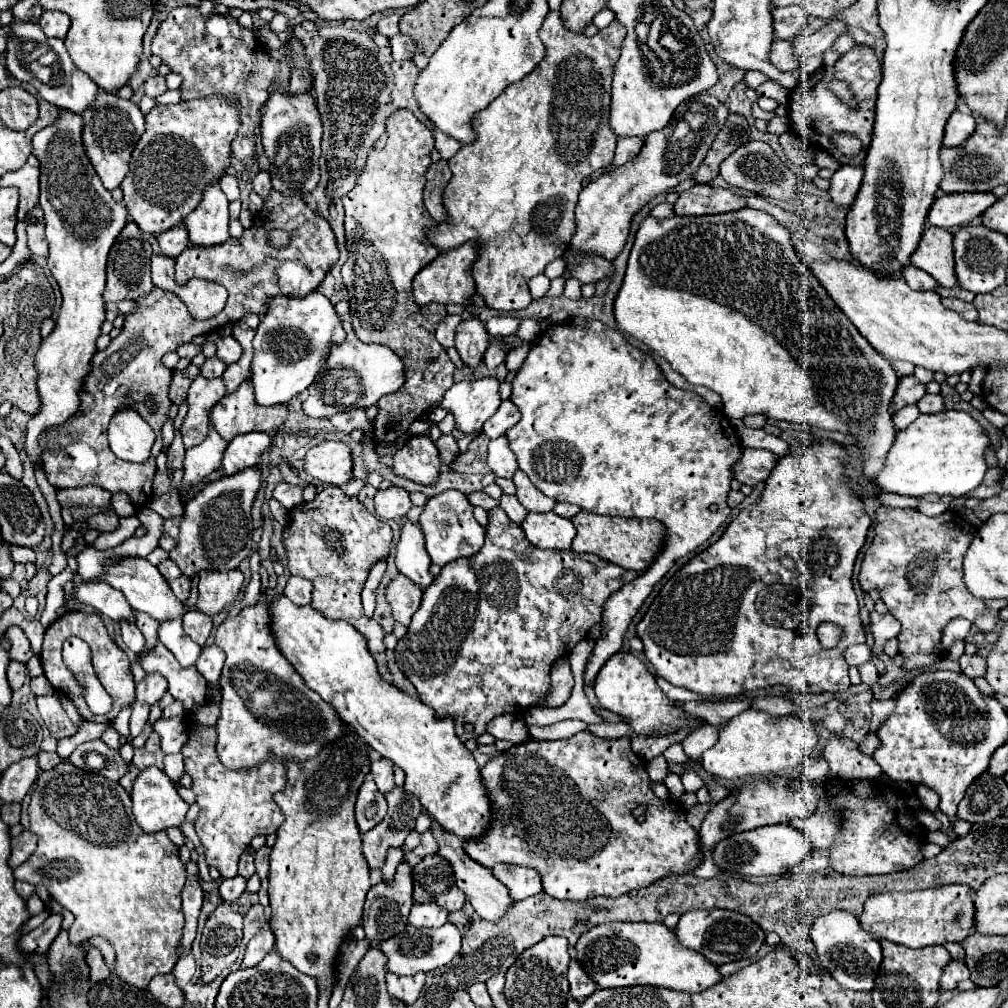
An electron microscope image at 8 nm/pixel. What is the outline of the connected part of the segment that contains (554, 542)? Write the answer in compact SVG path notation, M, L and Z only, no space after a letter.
M555 512L545 514L527 514L521 522L521 530L527 536L527 540L537 548L571 548L571 542L575 538L575 526L571 520L557 516Z

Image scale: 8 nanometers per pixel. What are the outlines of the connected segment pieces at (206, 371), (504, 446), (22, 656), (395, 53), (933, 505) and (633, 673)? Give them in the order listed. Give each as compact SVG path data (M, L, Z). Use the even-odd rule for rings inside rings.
M217 356L207 358L205 364L201 366L201 376L205 378L215 378L215 376L221 376L223 372L225 372L225 364Z
M499 436L489 442L487 466L493 470L495 476L501 476L501 478L511 478L515 474L517 460L515 460L515 454L509 448L509 442L505 436Z
M13 626L13 628L9 628L9 630L5 632L5 636L7 636L9 642L11 642L11 650L9 650L11 660L29 662L29 658L35 656L35 652L31 650L31 644L29 644L29 640L27 640L27 636L25 636L25 632L23 632L21 628Z
M397 34L389 40L393 60L411 60L413 56L413 40L405 38L405 34Z
M921 498L917 510L923 512L925 516L937 516L937 514L943 514L947 508L949 508L949 506L947 506L945 502L941 502L941 500L939 500L939 502L927 502L927 500Z
M617 652L613 654L599 670L595 682L595 696L601 704L601 708L611 710L625 718L625 722L631 726L631 732L637 736L655 736L663 728L671 728L673 732L681 730L685 724L699 722L701 718L687 714L679 702L667 698L663 690L655 682L655 674L649 672L649 668L631 652Z

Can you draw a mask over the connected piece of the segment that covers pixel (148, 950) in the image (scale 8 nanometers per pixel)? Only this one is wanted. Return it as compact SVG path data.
M63 762L59 764L57 768L49 770L49 772L41 772L39 774L39 780L35 784L35 792L31 796L31 804L29 804L29 818L31 818L31 832L39 836L39 844L37 844L37 850L29 856L29 860L25 860L21 866L17 866L13 870L15 874L15 880L25 880L25 882L31 882L31 884L43 884L49 888L51 896L55 900L59 900L69 912L73 912L75 917L74 923L68 930L69 940L71 944L81 944L83 940L91 938L91 936L105 936L111 946L115 948L115 974L137 986L137 988L147 988L151 978L155 974L167 974L173 970L175 962L179 960L179 942L181 942L181 936L183 936L183 912L181 912L181 888L185 884L185 866L181 864L179 860L179 848L175 848L175 844L167 838L167 832L157 832L157 834L145 834L139 824L135 822L135 816L131 812L131 796L125 788L121 788L119 782L113 782L105 776L101 776L99 772L85 772L77 766L73 766L71 762Z

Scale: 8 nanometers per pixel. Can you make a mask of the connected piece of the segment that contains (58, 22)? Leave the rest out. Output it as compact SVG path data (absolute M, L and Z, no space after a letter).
M47 10L47 12L43 12L39 24L47 36L65 38L65 34L69 30L69 16L65 16L63 12L57 12L57 10Z

